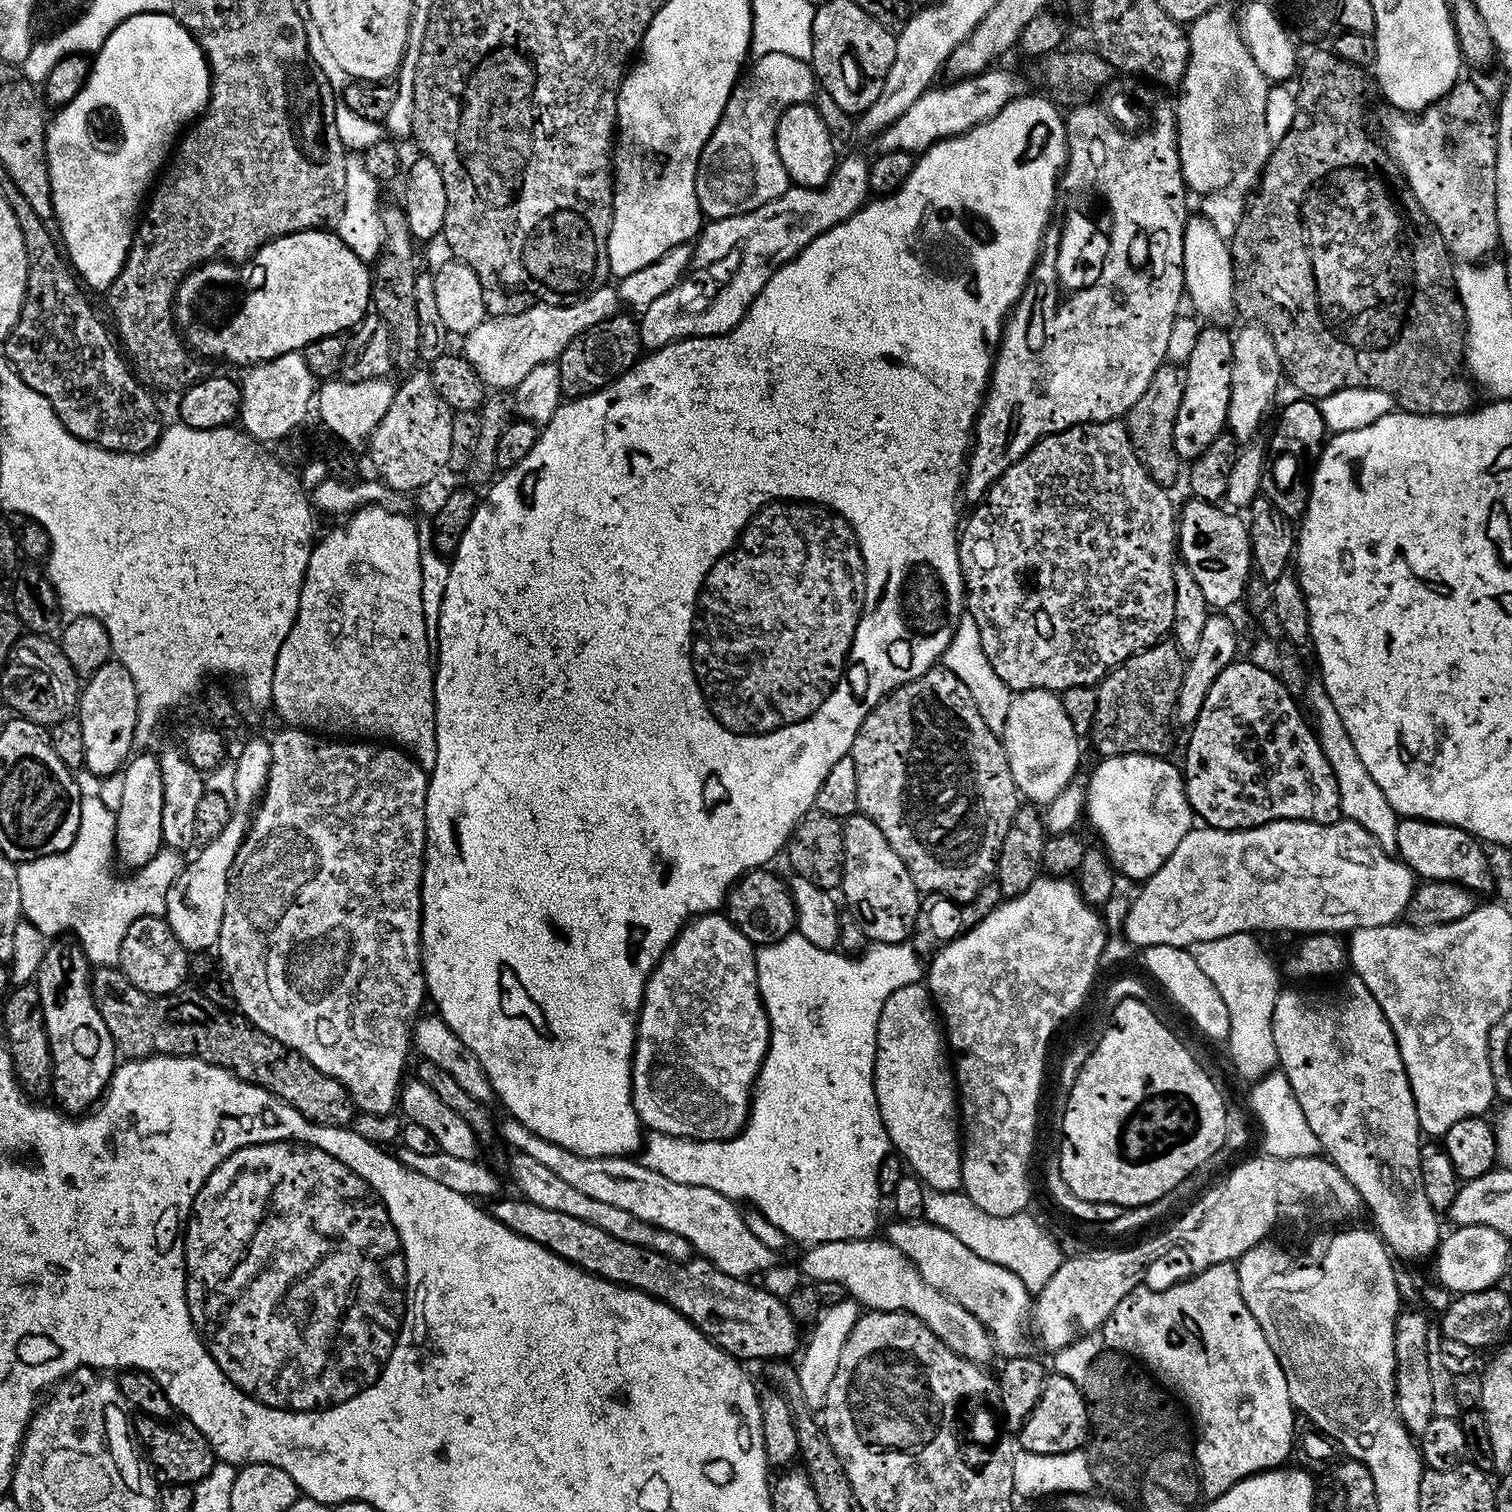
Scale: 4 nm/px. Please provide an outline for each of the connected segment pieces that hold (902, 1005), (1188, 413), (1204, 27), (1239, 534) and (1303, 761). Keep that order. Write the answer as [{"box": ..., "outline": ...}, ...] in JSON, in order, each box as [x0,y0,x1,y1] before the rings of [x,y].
[{"box":[874,983,962,1191],"outline":[[[923,983],[907,984],[894,990],[882,1006],[876,1031],[874,1090],[891,1147],[899,1153],[903,1163],[929,1189],[957,1191],[961,1187],[962,1159],[962,1132],[957,1120],[958,1089],[946,1051],[946,1036],[938,1023],[932,994]]]},{"box":[1174,327,1232,461],"outline":[[[1201,327],[1198,342],[1194,342],[1194,350],[1190,350],[1184,373],[1186,374],[1186,390],[1182,394],[1182,406],[1178,406],[1178,418],[1174,418],[1174,450],[1178,450],[1181,461],[1195,460],[1214,438],[1225,431],[1230,406],[1230,370],[1232,369],[1232,336],[1224,328]]]},{"box":[1174,2,1274,194],"outline":[[[1224,2],[1217,3],[1215,8],[1191,21],[1187,34],[1188,65],[1184,71],[1184,79],[1178,85],[1180,105],[1175,105],[1174,108],[1176,145],[1185,185],[1193,193],[1209,194],[1228,185],[1247,186],[1250,182],[1252,184],[1260,179],[1260,173],[1264,171],[1274,147],[1274,141],[1270,138],[1266,126],[1270,81],[1257,70],[1240,72],[1244,68],[1244,63],[1249,63],[1249,48],[1241,35],[1237,17],[1232,17],[1231,10]]]},{"box":[1178,498,1254,604],"outline":[[[1197,498],[1189,499],[1189,504],[1179,509],[1178,512],[1178,552],[1182,557],[1182,562],[1187,565],[1194,578],[1198,581],[1198,586],[1202,586],[1202,594],[1206,594],[1209,602],[1225,600],[1232,604],[1245,595],[1245,588],[1248,584],[1250,573],[1254,568],[1252,558],[1252,537],[1247,523],[1244,524],[1231,511],[1223,512],[1220,506],[1207,500]]]},{"box":[1182,659,1341,830],"outline":[[[1237,659],[1228,664],[1218,678],[1209,686],[1206,694],[1206,702],[1202,702],[1202,710],[1198,718],[1190,726],[1192,732],[1188,736],[1188,745],[1184,748],[1184,762],[1182,771],[1184,775],[1185,796],[1189,800],[1189,806],[1193,813],[1200,816],[1205,825],[1218,830],[1242,830],[1243,828],[1256,828],[1260,824],[1269,824],[1272,820],[1312,820],[1315,824],[1332,824],[1341,819],[1340,795],[1338,794],[1338,782],[1334,778],[1334,770],[1330,762],[1326,762],[1326,754],[1322,754],[1320,740],[1316,736],[1313,725],[1304,721],[1300,708],[1296,705],[1293,693],[1280,681],[1277,673],[1267,672],[1266,669],[1252,663],[1251,659]]]}]

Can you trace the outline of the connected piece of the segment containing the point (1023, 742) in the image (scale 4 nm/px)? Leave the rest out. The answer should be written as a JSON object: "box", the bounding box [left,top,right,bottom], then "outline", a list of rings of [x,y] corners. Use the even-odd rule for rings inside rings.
{"box":[1002,688,1082,806],"outline":[[[1047,688],[1015,693],[1010,702],[1010,712],[1006,714],[1002,739],[1016,792],[1028,799],[1025,801],[1047,806],[1077,777],[1082,740],[1076,735],[1074,726],[1070,726],[1070,718],[1066,718],[1066,710],[1057,693]]]}

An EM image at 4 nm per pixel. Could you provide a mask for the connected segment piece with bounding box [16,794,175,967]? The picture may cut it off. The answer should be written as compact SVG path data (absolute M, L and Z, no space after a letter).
M83 795L79 804L79 830L78 834L75 835L74 842L71 843L70 848L66 851L59 852L56 855L39 856L38 859L23 861L17 865L16 873L18 874L18 888L19 888L19 904L21 915L39 932L45 937L45 939L52 940L61 936L58 936L64 932L74 932L74 940L77 943L83 954L89 960L91 965L95 967L115 967L120 961L120 948L123 938L126 936L126 931L129 930L130 926L138 918L152 917L152 916L164 916L165 900L168 897L170 886L175 880L173 869L165 868L159 859L154 859L148 864L144 864L143 867L137 869L132 877L120 881L114 880L110 874L108 868L111 860L115 857L115 836L116 836L116 815L113 809L109 809L98 797Z

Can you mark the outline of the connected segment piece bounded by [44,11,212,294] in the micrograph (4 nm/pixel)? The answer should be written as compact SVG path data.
M167 11L140 13L137 16L126 18L106 38L99 52L95 53L94 59L91 61L88 81L86 86L82 86L78 98L74 98L67 106L59 109L53 115L56 116L53 120L51 117L47 121L44 137L46 138L46 158L48 159L48 169L50 170L50 190L52 191L52 201L54 202L54 220L55 223L60 223L58 236L62 241L62 248L66 253L69 265L74 269L75 275L89 289L92 287L94 291L100 292L100 294L107 293L108 287L114 282L114 278L118 278L118 274L128 257L128 248L132 245L134 217L137 215L146 193L153 187L158 173L165 167L166 161L170 156L170 149L173 147L177 137L181 135L182 129L191 125L208 107L208 95L211 89L212 73L208 70L208 60L204 57L204 52L198 46L196 39L176 21L176 17Z

